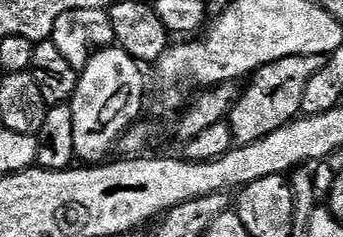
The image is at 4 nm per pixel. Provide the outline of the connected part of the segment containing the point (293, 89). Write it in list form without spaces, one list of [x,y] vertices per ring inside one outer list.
[[[323,54],[287,56],[283,60],[275,60],[253,71],[244,83],[237,103],[231,108],[227,119],[234,143],[237,146],[255,144],[255,140],[263,140],[263,136],[271,136],[271,132],[294,121],[301,114],[303,91],[307,89],[311,76],[315,76],[315,72],[323,68],[325,59],[326,55]]]

